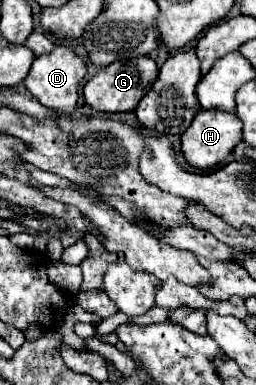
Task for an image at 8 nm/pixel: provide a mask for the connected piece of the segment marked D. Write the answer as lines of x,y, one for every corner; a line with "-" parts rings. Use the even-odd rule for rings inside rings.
57,45
53,47
51,53
45,53
41,57
37,57
31,65
29,75
25,77
25,87
27,91
37,97
41,101
41,105
45,107
53,107
61,113
73,113
77,107
77,89
79,89
79,81
87,75
87,63
85,57
77,55
73,49

